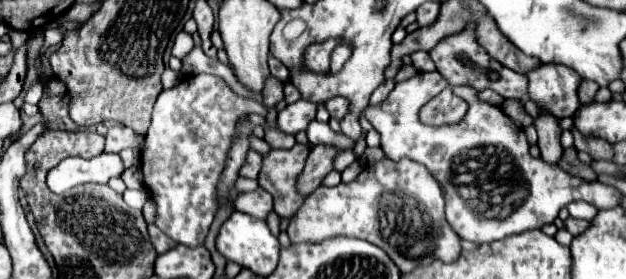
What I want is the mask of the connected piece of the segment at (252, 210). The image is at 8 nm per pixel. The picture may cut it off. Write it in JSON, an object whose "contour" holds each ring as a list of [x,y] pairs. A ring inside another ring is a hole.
{"contour":[[[264,188],[246,192],[246,194],[238,194],[234,200],[234,208],[258,220],[266,220],[268,212],[272,212],[272,196]]]}

